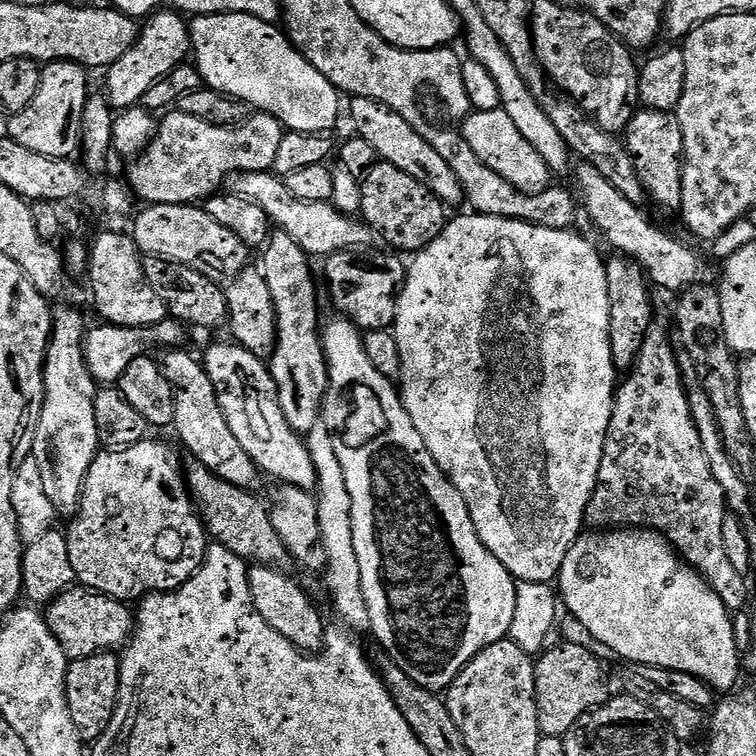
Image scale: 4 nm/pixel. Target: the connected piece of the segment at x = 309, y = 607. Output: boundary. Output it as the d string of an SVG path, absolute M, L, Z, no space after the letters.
M255 565L248 572L248 585L251 588L252 604L263 620L282 634L300 651L316 652L323 647L326 623L321 614L310 602L307 594L283 571L268 565Z

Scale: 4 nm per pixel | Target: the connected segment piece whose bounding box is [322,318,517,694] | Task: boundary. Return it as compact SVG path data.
M336 318L332 325L322 332L324 357L328 359L328 394L324 398L322 409L322 427L332 436L334 454L338 454L338 462L342 462L342 470L346 474L346 490L350 490L350 510L352 511L352 529L354 530L354 554L358 554L358 566L362 570L362 594L364 595L364 611L366 620L372 623L372 632L383 651L396 661L398 667L406 670L410 678L418 686L428 688L437 694L443 693L458 678L458 674L486 646L505 639L511 630L514 617L515 588L517 581L490 554L490 550L480 541L474 522L470 518L470 510L458 494L458 490L449 482L444 471L434 462L430 450L426 450L426 442L422 442L422 434L414 430L414 422L410 422L410 414L406 414L406 406L402 402L397 385L378 370L374 370L374 362L366 358L364 340L361 329L347 318Z

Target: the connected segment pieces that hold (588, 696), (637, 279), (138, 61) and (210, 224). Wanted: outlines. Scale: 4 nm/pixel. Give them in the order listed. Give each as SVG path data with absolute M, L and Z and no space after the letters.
M560 644L557 648L549 647L539 653L535 661L536 677L534 686L536 687L536 702L538 704L538 722L540 731L546 736L559 736L561 738L568 733L570 726L582 718L582 714L593 712L598 706L602 706L607 700L611 700L614 695L612 684L608 681L608 672L604 669L604 664L588 648L583 648L580 644Z
M612 254L605 259L606 290L610 290L610 346L612 362L617 369L631 369L636 355L642 350L642 342L654 323L652 296L648 293L650 281L645 271L625 255Z
M157 10L143 21L135 42L122 54L118 62L107 69L108 103L116 110L127 110L139 105L140 99L154 86L154 82L171 76L172 71L189 59L192 47L189 21L176 10Z
M150 204L141 209L140 213L139 211L135 213L136 221L132 224L130 235L137 249L145 257L161 256L164 260L173 260L184 266L190 266L198 270L198 274L217 282L231 282L236 279L239 272L249 267L250 249L241 242L238 234L230 234L226 226L214 222L214 218L210 218L210 214L205 212L203 207L190 204Z

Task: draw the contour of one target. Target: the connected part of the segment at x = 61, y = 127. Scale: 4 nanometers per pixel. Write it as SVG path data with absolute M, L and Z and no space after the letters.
M54 60L45 63L40 73L38 94L34 94L34 99L30 101L30 106L26 106L26 110L11 113L7 117L7 135L11 140L18 142L18 146L26 146L26 150L30 150L34 154L42 154L55 160L71 157L73 155L72 151L75 148L77 151L81 147L80 123L82 122L84 107L90 95L87 75L89 76L89 73L84 65L75 64L73 60Z

